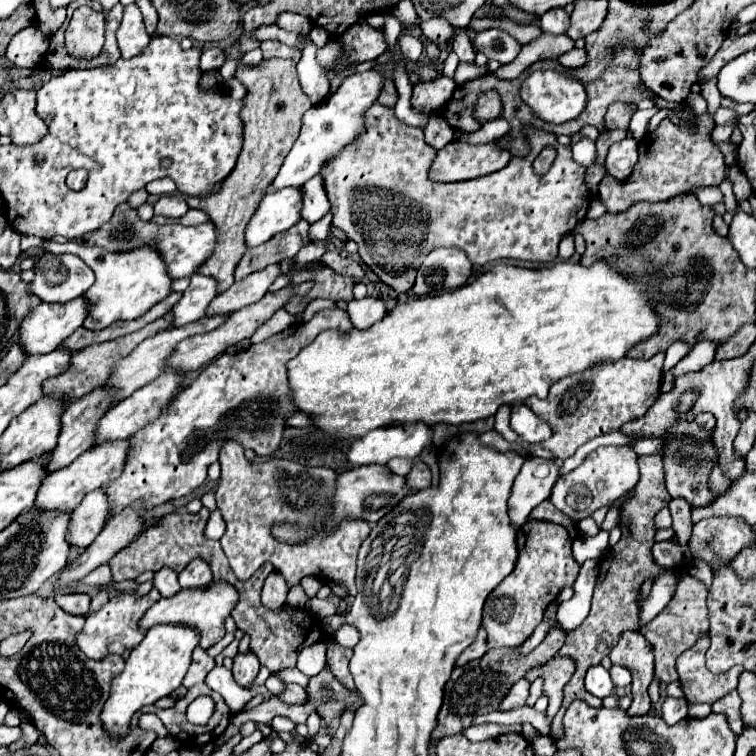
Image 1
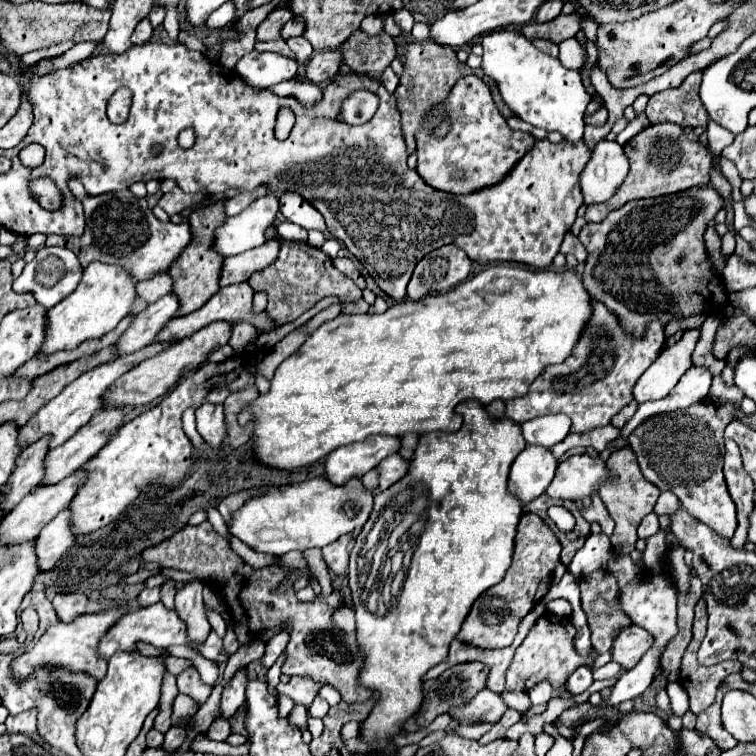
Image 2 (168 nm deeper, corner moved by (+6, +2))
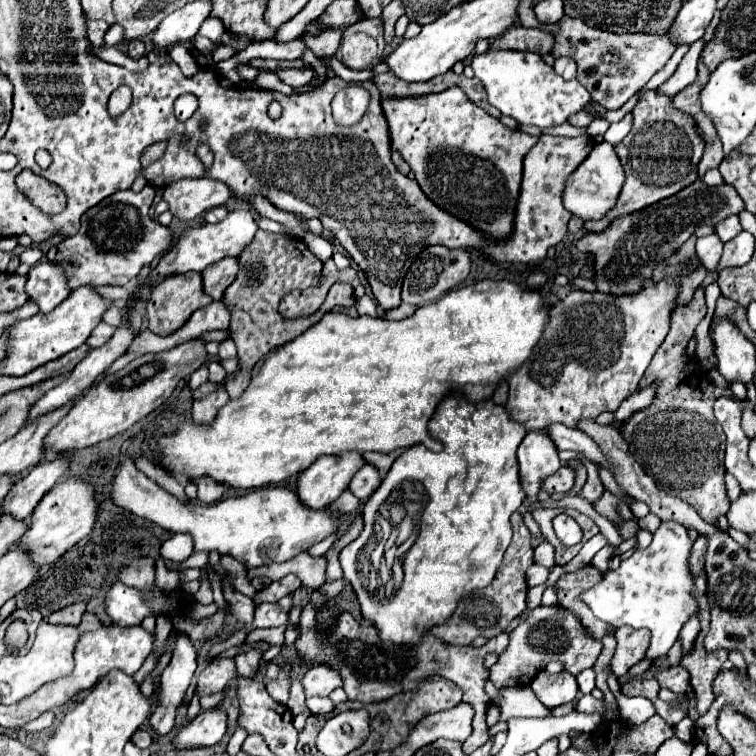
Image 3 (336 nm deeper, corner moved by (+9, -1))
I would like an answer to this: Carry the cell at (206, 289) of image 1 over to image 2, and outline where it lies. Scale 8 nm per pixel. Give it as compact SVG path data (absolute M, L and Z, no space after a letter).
M165 295L161 297L157 303L149 305L145 311L141 311L133 325L129 325L129 329L121 335L121 341L117 341L117 345L121 345L121 353L133 353L149 343L155 341L157 333L173 319L177 317L179 311L179 299L177 295Z

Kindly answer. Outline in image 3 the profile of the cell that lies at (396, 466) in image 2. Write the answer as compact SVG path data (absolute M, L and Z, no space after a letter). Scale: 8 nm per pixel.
M362 466L354 478L350 480L348 484L348 490L354 492L354 496L358 500L364 500L364 498L370 498L374 494L374 488L378 488L378 484L382 482L382 476L380 472L374 468L374 466Z

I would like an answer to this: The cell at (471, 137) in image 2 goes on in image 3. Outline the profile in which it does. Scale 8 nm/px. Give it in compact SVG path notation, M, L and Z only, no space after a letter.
M448 88L440 94L392 98L382 96L382 110L388 122L390 146L410 164L422 192L454 218L480 230L492 242L504 242L514 232L514 212L522 182L522 160L538 142L536 136L506 128L476 104L470 104L460 88Z

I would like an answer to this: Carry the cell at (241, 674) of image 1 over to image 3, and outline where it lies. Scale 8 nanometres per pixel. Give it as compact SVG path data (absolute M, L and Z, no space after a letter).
M218 708L198 714L192 722L182 726L172 744L176 750L214 746L226 734L226 714Z

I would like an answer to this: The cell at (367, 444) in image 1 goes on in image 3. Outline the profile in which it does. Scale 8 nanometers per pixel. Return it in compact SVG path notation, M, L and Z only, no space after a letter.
M346 452L346 456L324 456L310 468L300 472L296 480L298 500L312 510L322 510L334 502L350 484L350 476L364 466L360 452Z

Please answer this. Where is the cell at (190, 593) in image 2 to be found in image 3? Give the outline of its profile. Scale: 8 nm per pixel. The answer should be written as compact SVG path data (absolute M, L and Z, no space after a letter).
M180 636L168 668L160 680L160 692L156 694L156 708L150 714L150 726L156 736L166 736L174 728L176 708L182 704L184 694L196 670L196 650L190 638Z

